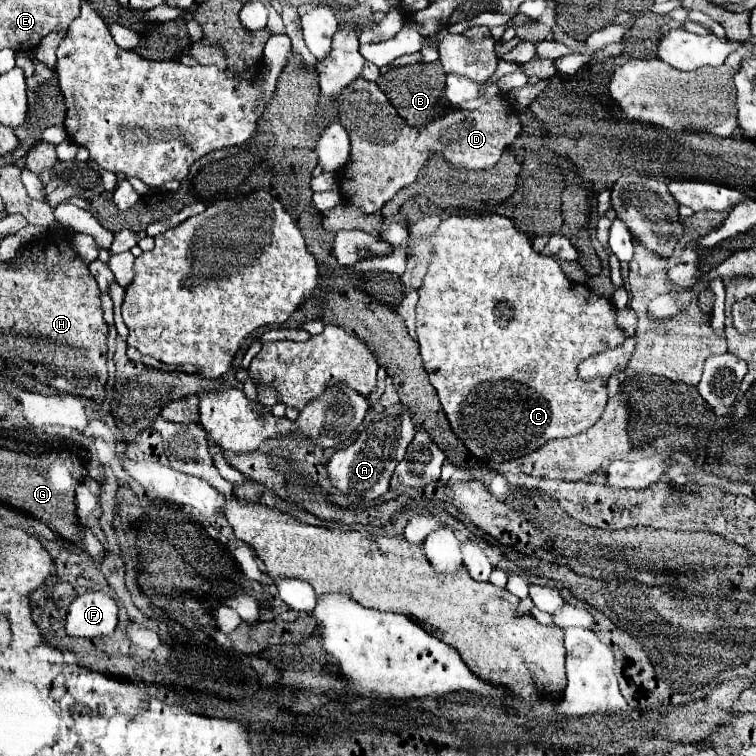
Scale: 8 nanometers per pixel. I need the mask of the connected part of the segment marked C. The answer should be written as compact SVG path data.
M451 215L439 223L439 227L425 237L431 243L433 249L433 259L429 263L427 275L423 277L423 285L419 289L419 303L415 307L417 313L417 341L421 347L421 357L423 357L423 367L429 373L431 385L437 389L439 401L447 413L447 419L453 427L453 433L467 445L467 449L479 457L479 459L493 459L493 461L505 461L511 457L527 455L535 449L539 449L545 441L557 439L557 437L573 437L579 435L587 429L591 429L603 415L605 405L607 405L607 379L597 377L591 381L583 381L577 375L577 365L591 357L597 355L605 349L615 349L625 341L625 333L617 327L617 309L615 305L605 299L595 295L591 289L587 289L581 283L573 283L567 279L567 275L561 271L559 263L543 253L537 253L531 245L531 239L517 231L513 221L505 215Z

